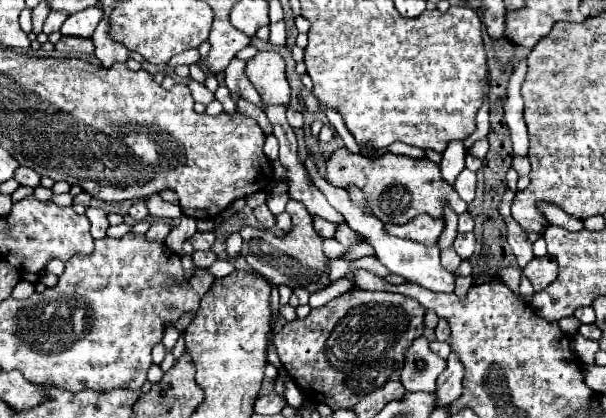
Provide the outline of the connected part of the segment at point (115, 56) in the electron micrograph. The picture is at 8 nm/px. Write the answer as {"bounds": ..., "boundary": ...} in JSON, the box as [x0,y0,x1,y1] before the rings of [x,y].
{"bounds":[93,17,131,69],"boundary":[[[103,17],[99,27],[95,29],[93,43],[95,43],[95,57],[107,69],[115,63],[127,63],[131,59],[125,45],[119,45],[117,41],[111,41],[111,37],[107,37],[107,17]]]}

